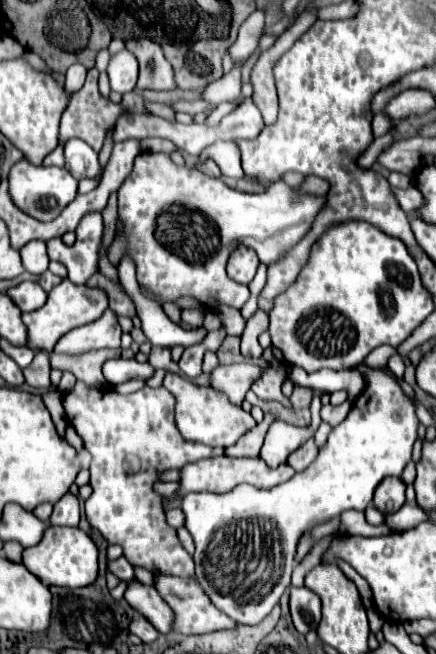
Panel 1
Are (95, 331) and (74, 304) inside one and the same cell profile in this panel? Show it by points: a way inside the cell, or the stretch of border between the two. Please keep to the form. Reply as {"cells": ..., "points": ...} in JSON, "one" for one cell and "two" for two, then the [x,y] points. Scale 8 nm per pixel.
{"cells":"two","points":[[53,351],[54,346],[64,334],[78,326],[83,326],[97,320],[109,309]]}

